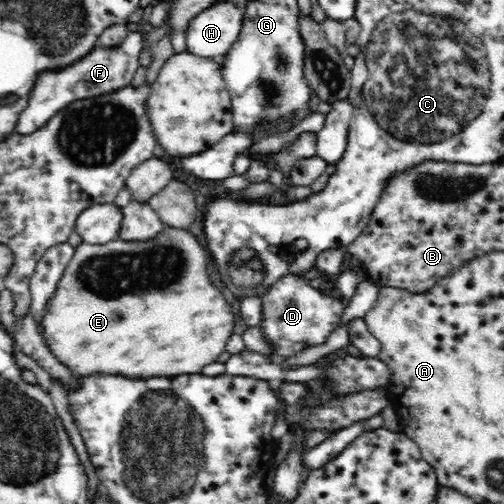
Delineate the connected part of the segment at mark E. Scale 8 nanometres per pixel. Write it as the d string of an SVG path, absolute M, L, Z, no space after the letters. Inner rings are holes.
M164 225L164 230L156 234L150 240L122 240L120 238L106 244L82 243L75 248L74 256L58 281L55 295L47 302L47 308L40 318L43 324L43 338L47 347L54 352L54 356L60 363L68 366L72 372L84 376L84 374L124 374L124 376L180 376L180 374L198 374L204 366L217 362L216 358L226 350L226 342L232 336L236 314L232 313L233 307L224 298L224 294L214 286L210 274L208 274L208 252L204 246L186 229L178 229Z

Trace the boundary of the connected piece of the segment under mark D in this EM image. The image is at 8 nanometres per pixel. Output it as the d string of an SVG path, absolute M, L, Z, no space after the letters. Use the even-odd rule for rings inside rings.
M288 275L261 295L263 319L259 325L272 350L281 357L326 342L326 338L338 328L345 310L337 293L319 291L306 282L304 278Z

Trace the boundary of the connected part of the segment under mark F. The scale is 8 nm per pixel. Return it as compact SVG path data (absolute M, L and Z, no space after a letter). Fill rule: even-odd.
M129 32L118 46L93 48L88 55L78 59L78 64L70 68L62 68L62 72L42 72L30 90L30 100L18 116L15 132L20 135L32 135L34 131L44 127L57 112L66 108L71 102L82 101L90 97L107 95L131 84L137 71L138 56L143 50L142 34Z

